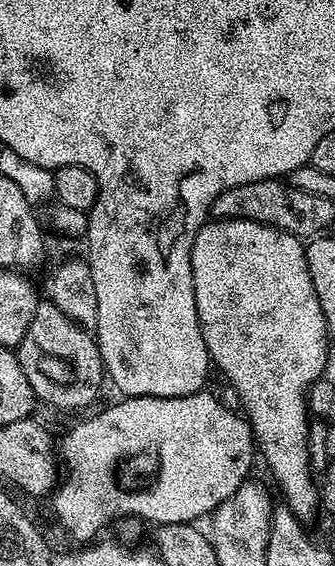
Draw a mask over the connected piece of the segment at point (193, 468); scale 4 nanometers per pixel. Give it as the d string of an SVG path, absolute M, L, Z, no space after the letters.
M202 392L200 394L192 394L191 396L179 396L178 398L126 398L122 397L120 399L121 402L117 402L114 406L109 406L106 410L101 410L98 414L90 413L88 416L90 418L85 418L82 422L77 422L73 427L70 428L69 431L66 432L65 435L62 436L61 442L59 438L59 462L63 467L63 481L52 491L51 499L53 498L53 514L57 517L57 522L62 526L63 529L66 530L67 533L70 534L71 537L74 538L75 541L81 542L77 544L89 544L94 541L98 537L97 533L100 532L104 526L112 527L114 523L123 518L136 518L140 520L142 523L148 524L148 522L153 522L152 524L156 524L157 526L162 526L163 524L179 524L180 522L188 522L190 524L196 523L198 520L196 518L201 518L204 516L212 515L213 511L219 508L221 504L225 500L227 500L236 490L243 485L247 479L250 477L249 469L253 466L253 458L255 462L255 443L253 441L253 430L249 427L248 421L240 413L232 414L231 411L228 410L227 407L224 406L223 403L220 402L219 399L216 398L215 395L209 394L210 392Z

